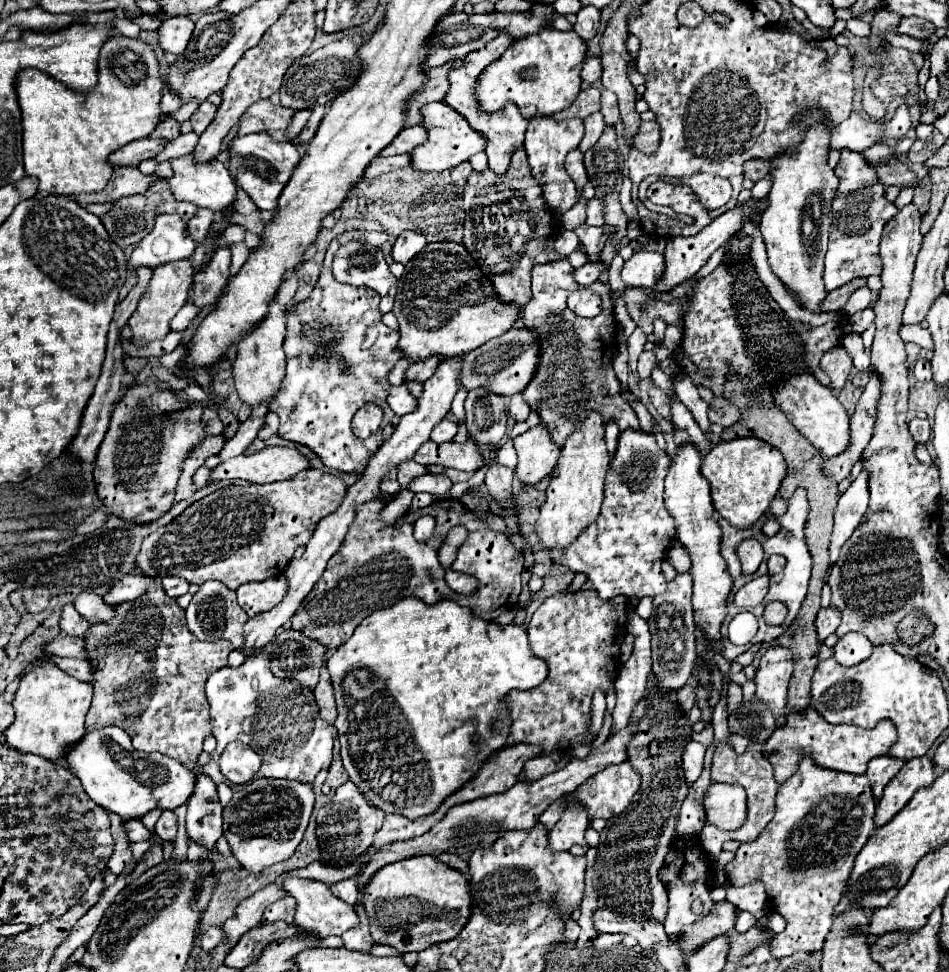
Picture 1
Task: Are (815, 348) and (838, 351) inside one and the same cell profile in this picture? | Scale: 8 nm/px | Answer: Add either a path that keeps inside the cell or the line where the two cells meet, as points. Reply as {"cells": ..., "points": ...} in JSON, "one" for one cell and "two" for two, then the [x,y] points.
{"cells":"two","points":[[834,391],[831,379],[824,369],[821,368],[820,361],[825,352],[828,352],[834,345],[841,342]]}

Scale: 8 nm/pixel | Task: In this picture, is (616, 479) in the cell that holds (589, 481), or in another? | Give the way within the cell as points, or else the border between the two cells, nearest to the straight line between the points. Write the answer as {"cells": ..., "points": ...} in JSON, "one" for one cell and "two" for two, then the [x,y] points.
{"cells":"two","points":[[550,551],[568,548],[589,524],[597,520],[603,505],[604,483],[612,457]]}

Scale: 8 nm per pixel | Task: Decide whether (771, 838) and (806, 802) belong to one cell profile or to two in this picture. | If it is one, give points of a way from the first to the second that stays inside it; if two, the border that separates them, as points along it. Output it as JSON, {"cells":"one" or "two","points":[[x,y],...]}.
{"cells":"one","points":[[790,820]]}

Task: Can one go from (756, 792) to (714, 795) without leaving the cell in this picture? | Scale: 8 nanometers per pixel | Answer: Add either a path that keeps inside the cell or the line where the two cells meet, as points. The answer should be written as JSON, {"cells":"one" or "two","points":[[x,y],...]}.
{"cells":"two","points":[[706,823],[716,826],[716,829],[720,831],[735,831],[743,826],[747,817],[747,795],[745,789],[740,784],[712,781]]}

